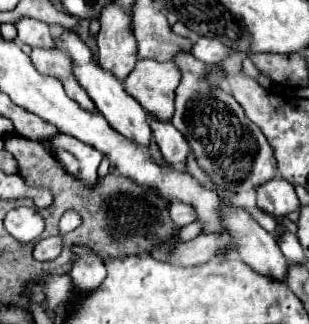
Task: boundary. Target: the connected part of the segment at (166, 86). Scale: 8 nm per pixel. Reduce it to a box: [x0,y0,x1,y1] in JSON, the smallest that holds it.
[125,58,181,120]

